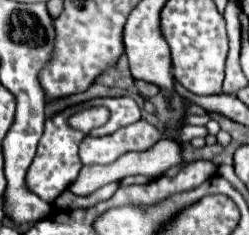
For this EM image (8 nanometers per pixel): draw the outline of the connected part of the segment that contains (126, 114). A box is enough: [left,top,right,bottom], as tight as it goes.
[86,96,136,136]

